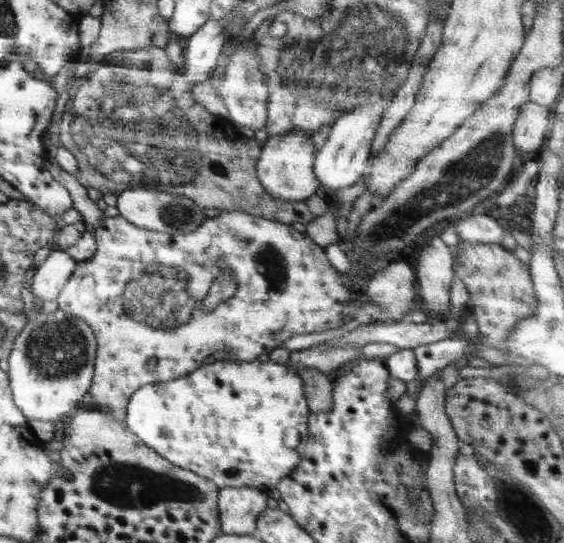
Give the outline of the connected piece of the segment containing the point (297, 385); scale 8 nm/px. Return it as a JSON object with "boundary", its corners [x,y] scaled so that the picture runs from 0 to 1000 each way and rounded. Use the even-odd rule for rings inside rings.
{"boundary":[[[411,657],[404,663],[379,665],[376,670],[360,670],[344,685],[335,685],[330,692],[312,694],[309,700],[298,700],[285,705],[261,707],[241,718],[225,746],[223,770],[216,773],[230,796],[236,796],[245,807],[275,829],[294,847],[307,851],[319,862],[332,862],[376,888],[381,888],[388,899],[394,897],[456,897],[468,901],[472,897],[489,897],[491,891],[518,869],[523,858],[537,845],[548,808],[544,770],[550,757],[539,731],[537,700],[521,676],[512,670],[496,670],[486,665],[461,667],[457,661],[449,665],[422,665]],[[507,788],[525,788],[532,792],[532,818],[525,825],[507,825],[504,821],[504,792]]]}

